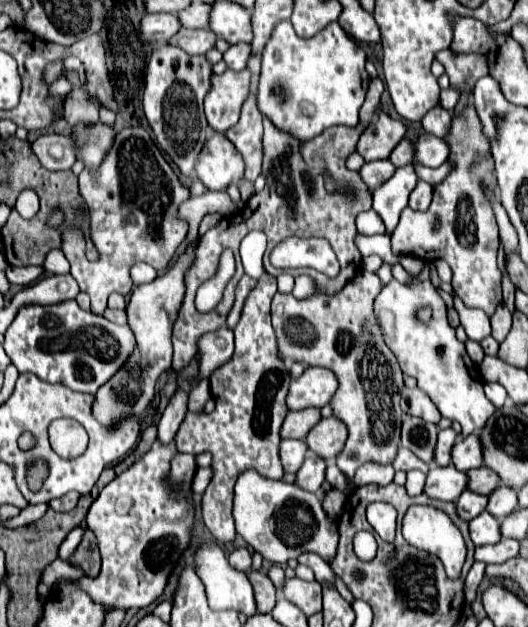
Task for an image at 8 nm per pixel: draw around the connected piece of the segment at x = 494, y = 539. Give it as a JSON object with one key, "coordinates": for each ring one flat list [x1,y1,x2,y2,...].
{"coordinates":[[482,513,470,521,470,539,474,545,488,545,498,543,502,539,500,535,500,521,496,517,490,517,490,513]]}

